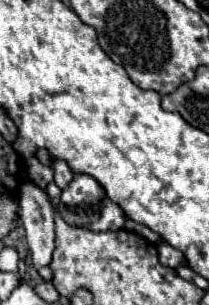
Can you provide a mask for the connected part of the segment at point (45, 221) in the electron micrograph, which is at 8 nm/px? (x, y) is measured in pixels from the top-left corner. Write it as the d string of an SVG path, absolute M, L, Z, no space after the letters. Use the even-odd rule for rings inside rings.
M29 179L19 187L19 219L27 233L27 243L31 249L35 269L47 267L55 249L55 229L53 229L53 207L47 195Z

